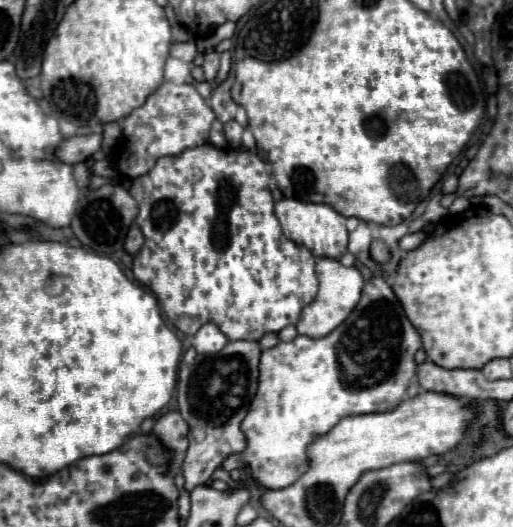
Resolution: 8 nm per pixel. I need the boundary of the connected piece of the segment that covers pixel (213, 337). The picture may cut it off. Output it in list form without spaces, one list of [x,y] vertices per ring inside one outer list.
[[[208,322],[196,332],[192,346],[200,354],[216,354],[216,352],[220,352],[220,348],[226,346],[226,342],[228,342],[228,338],[224,336],[224,332],[220,332],[220,328],[216,324]]]

